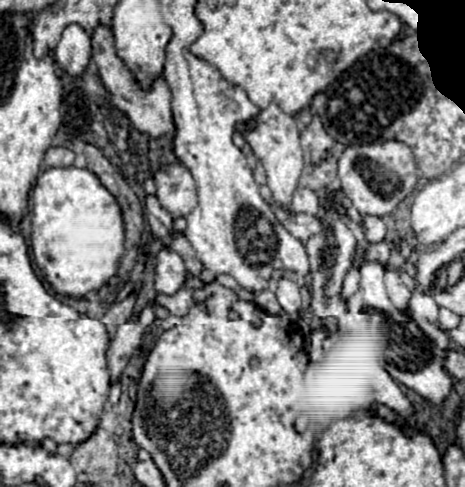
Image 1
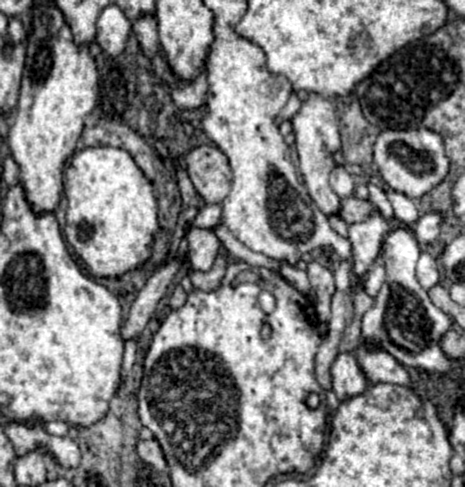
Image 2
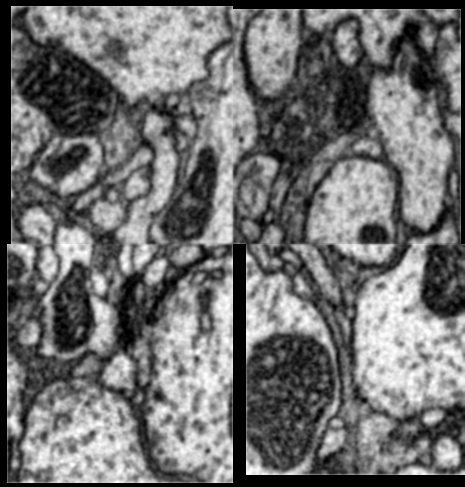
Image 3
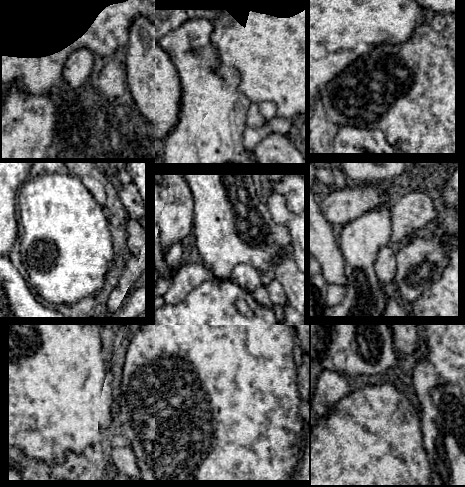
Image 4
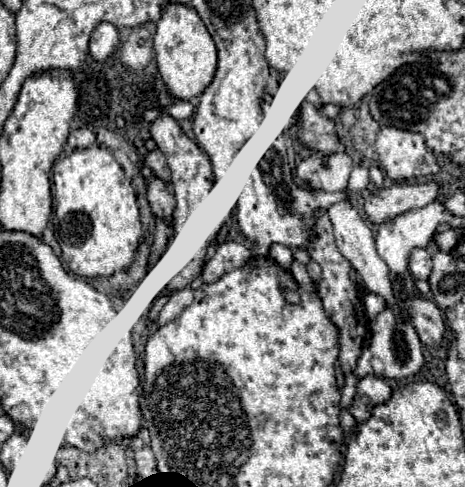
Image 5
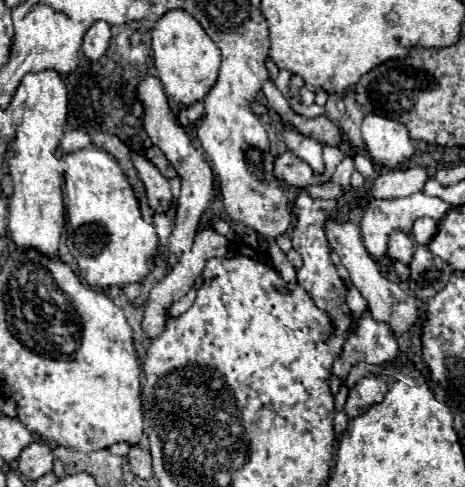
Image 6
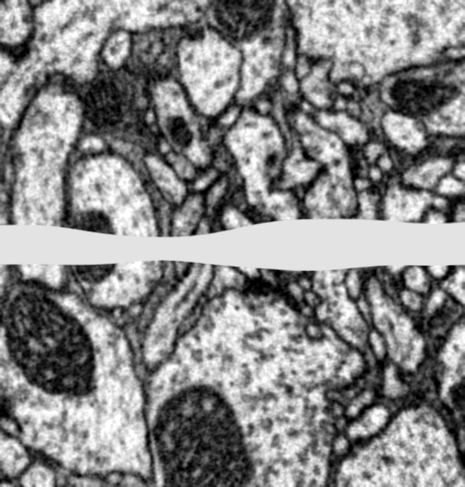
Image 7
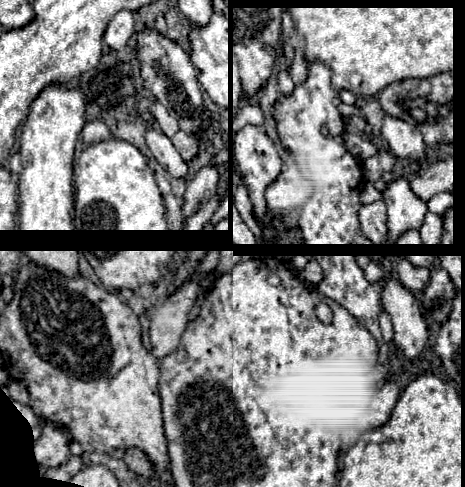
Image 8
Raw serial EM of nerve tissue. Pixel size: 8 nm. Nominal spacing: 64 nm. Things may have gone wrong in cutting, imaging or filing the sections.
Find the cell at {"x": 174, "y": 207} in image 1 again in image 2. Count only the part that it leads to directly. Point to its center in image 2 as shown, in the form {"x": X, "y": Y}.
{"x": 207, "y": 168}

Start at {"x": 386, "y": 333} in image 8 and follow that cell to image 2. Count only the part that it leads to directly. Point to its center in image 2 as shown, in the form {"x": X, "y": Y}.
{"x": 376, "y": 279}

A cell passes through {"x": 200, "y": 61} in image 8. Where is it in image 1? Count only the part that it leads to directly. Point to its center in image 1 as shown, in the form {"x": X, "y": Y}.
{"x": 141, "y": 34}

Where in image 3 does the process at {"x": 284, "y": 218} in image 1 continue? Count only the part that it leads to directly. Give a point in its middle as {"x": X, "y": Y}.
{"x": 106, "y": 217}

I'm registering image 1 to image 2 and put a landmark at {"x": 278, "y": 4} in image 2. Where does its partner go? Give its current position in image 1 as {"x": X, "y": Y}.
{"x": 236, "y": 22}

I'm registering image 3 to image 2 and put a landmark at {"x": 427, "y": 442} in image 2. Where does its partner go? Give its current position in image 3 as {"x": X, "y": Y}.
{"x": 43, "y": 437}

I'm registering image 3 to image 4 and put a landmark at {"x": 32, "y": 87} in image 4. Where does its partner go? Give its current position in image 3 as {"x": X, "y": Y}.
{"x": 395, "y": 70}

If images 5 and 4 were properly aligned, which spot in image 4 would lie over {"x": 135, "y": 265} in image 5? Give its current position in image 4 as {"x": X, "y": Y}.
{"x": 101, "y": 293}

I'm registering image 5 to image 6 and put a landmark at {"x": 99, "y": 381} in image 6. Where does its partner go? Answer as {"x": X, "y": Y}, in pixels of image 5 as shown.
{"x": 101, "y": 382}

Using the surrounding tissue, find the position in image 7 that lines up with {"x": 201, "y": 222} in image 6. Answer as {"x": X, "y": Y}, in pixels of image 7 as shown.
{"x": 220, "y": 224}

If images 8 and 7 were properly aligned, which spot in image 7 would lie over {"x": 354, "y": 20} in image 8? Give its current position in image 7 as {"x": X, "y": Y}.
{"x": 355, "y": 11}

